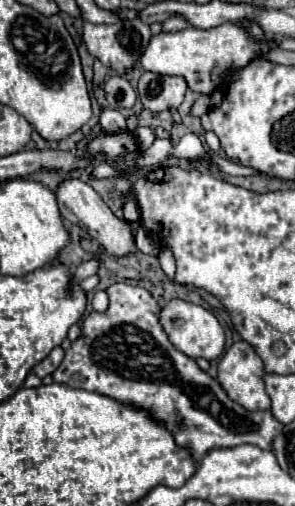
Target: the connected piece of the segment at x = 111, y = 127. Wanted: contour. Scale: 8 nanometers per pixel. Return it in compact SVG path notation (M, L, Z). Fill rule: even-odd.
M103 107L101 109L101 127L103 131L107 133L117 133L117 131L125 131L127 125L125 125L125 115L117 109L109 109L109 107Z

